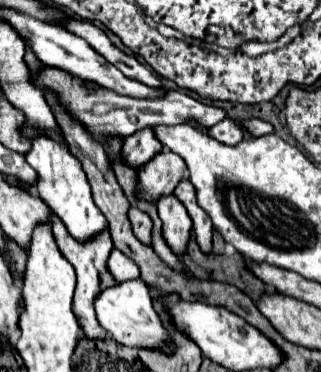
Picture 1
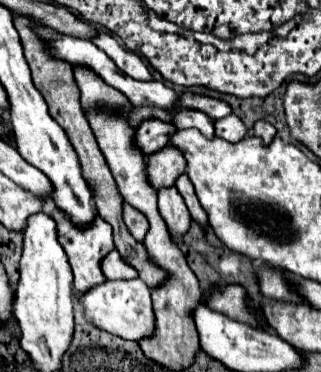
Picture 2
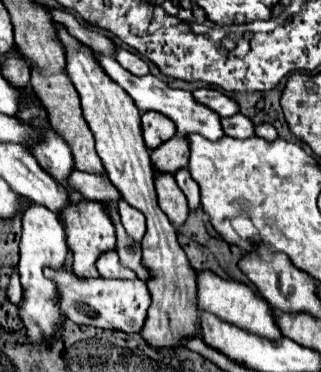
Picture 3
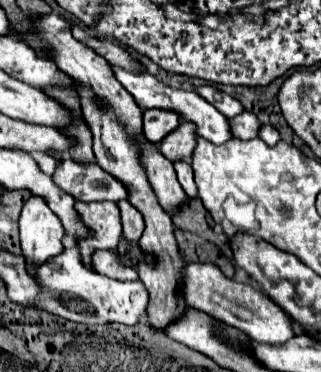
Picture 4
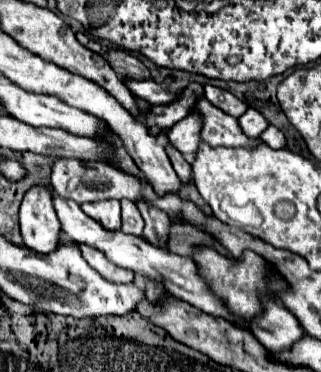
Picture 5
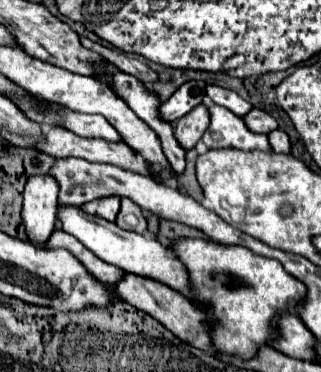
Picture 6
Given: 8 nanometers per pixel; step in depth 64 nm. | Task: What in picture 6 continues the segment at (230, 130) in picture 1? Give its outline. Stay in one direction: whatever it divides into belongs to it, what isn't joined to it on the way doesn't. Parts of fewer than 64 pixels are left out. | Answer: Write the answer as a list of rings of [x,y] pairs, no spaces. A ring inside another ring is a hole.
[[[252,108],[244,116],[244,122],[250,128],[250,132],[256,132],[256,134],[268,134],[274,128],[278,128],[278,122],[270,114],[266,114],[264,110],[258,110],[258,108]]]

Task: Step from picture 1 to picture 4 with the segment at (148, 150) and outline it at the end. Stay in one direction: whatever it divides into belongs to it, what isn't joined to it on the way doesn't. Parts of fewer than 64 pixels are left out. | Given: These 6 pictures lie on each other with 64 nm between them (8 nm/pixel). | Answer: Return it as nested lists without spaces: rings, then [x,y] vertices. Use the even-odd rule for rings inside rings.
[[[146,110],[144,112],[144,136],[152,142],[160,142],[164,136],[168,136],[172,130],[176,130],[180,124],[180,118],[176,112],[166,110]]]

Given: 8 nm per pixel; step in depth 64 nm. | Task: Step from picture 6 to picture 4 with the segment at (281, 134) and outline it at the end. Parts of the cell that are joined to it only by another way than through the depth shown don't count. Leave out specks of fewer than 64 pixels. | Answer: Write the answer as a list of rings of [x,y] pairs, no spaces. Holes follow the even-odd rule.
[[[262,124],[258,136],[260,136],[268,146],[278,144],[278,140],[280,140],[280,134],[278,134],[278,130],[276,130],[272,124]]]

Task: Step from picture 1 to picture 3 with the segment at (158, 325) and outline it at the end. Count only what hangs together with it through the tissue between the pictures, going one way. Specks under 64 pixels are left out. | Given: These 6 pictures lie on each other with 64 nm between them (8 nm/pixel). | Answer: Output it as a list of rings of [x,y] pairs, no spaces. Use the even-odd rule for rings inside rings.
[[[62,268],[60,272],[56,270],[46,270],[48,278],[54,278],[58,282],[60,288],[60,306],[64,308],[64,314],[68,320],[76,322],[76,324],[90,324],[96,328],[104,328],[104,330],[120,330],[126,334],[134,334],[140,332],[144,328],[144,320],[148,314],[148,306],[150,306],[150,292],[146,282],[134,278],[134,280],[104,280],[104,278],[78,278],[74,272],[70,272],[68,268]]]

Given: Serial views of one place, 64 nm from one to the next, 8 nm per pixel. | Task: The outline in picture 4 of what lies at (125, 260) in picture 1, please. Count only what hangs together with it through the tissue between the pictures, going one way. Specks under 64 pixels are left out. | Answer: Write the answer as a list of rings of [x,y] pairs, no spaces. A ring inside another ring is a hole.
[[[94,252],[94,256],[92,256],[92,268],[98,274],[114,278],[114,280],[136,280],[138,278],[138,272],[134,268],[122,266],[116,260],[114,252]]]

